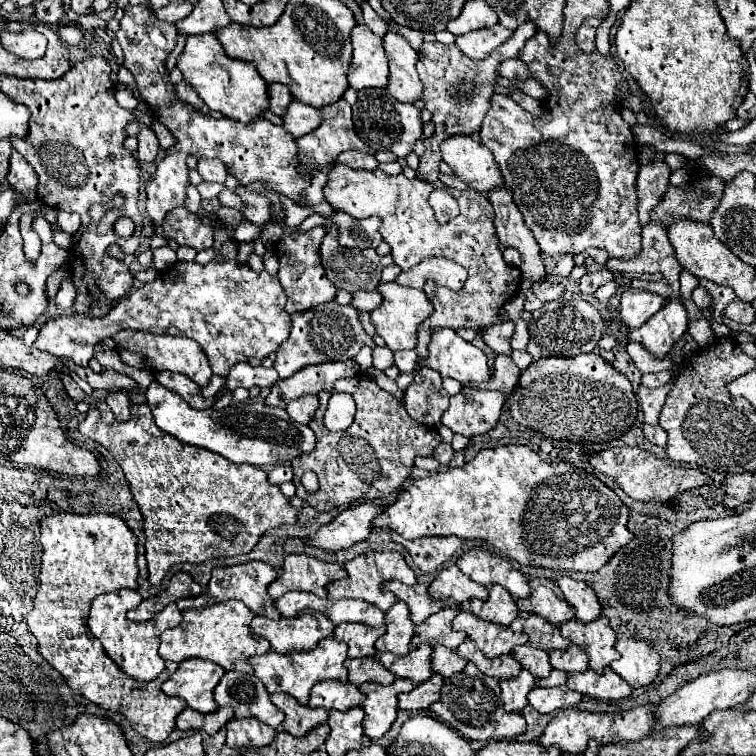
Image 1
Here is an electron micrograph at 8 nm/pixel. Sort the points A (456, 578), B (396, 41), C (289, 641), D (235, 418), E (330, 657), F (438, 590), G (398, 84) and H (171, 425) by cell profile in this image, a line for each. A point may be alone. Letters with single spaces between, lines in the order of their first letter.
A F
B G
C
D H
E

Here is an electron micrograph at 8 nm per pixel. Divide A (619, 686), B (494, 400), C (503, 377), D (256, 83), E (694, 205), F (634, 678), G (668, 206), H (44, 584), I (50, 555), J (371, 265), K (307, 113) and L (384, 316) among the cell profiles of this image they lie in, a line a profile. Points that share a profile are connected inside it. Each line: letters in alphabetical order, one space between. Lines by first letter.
A
B
C
D
E G
F
H I
J
K
L

